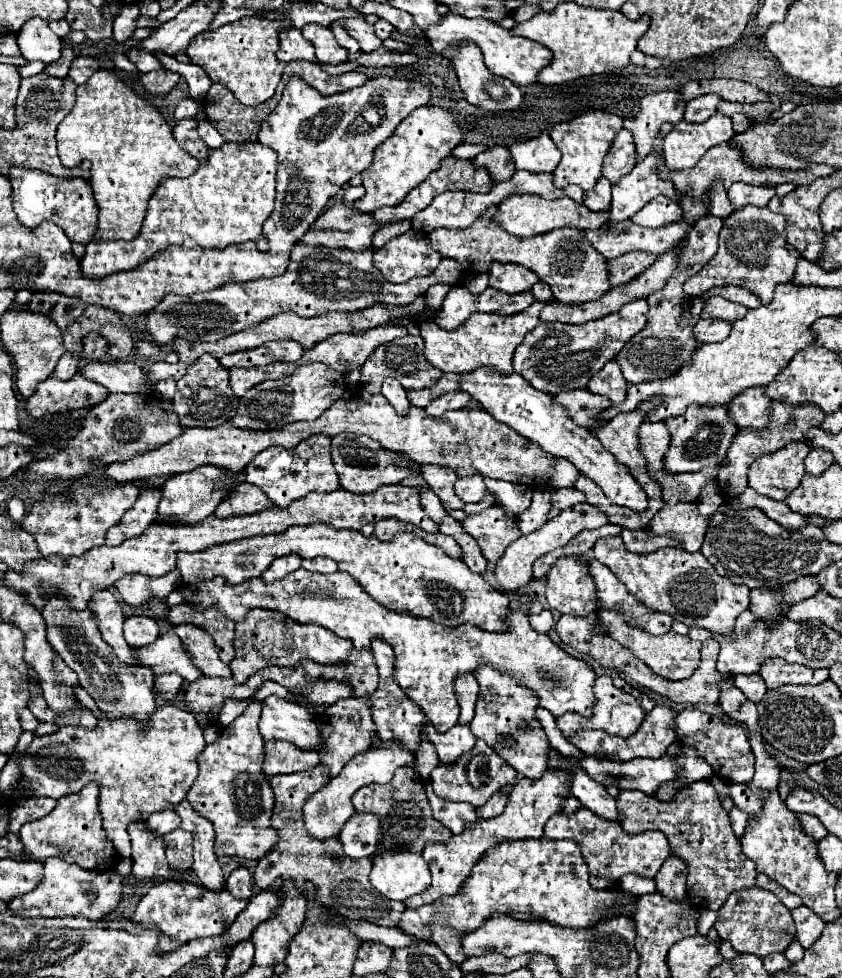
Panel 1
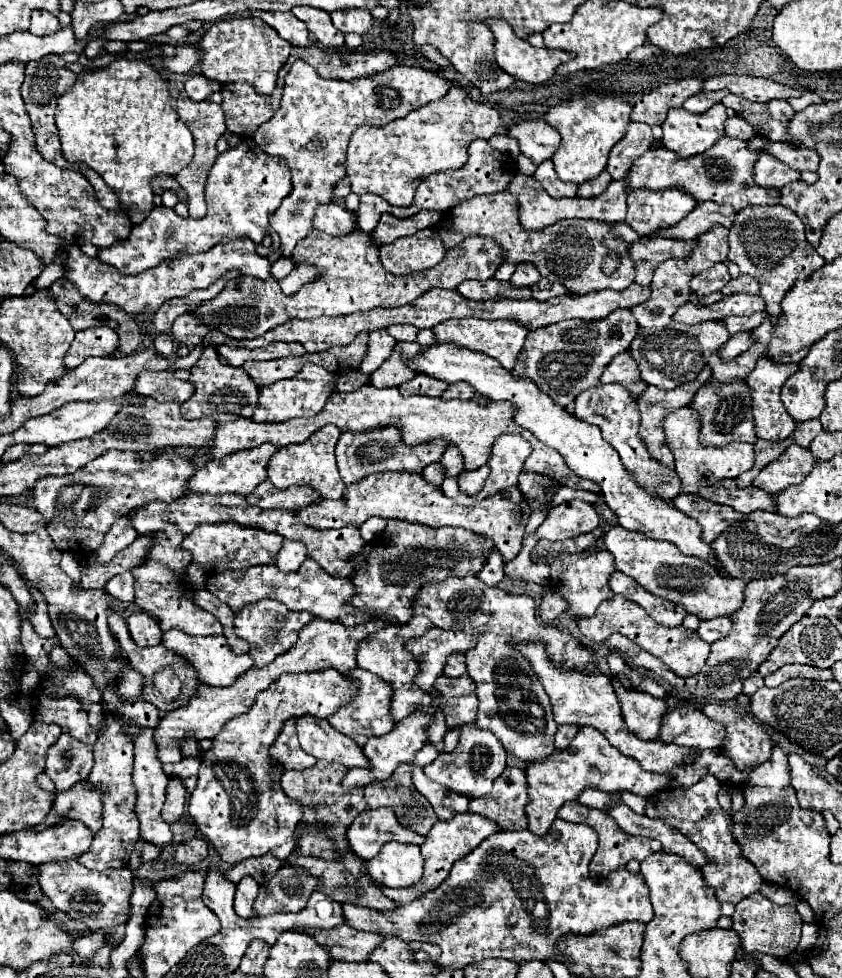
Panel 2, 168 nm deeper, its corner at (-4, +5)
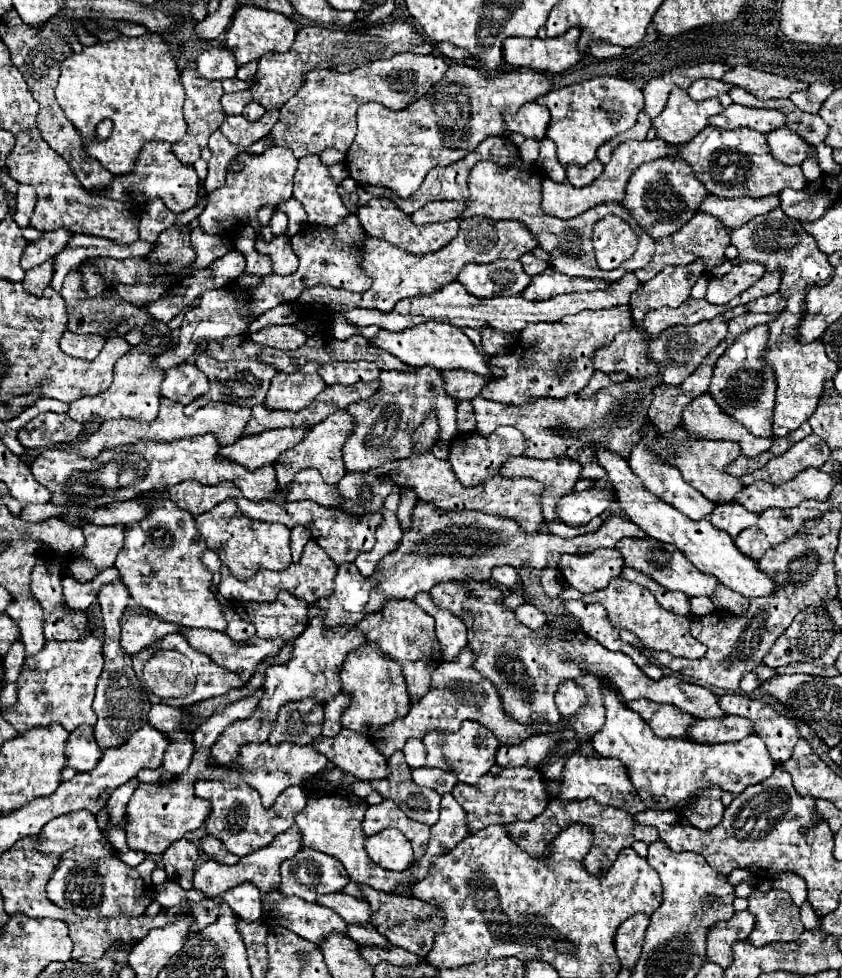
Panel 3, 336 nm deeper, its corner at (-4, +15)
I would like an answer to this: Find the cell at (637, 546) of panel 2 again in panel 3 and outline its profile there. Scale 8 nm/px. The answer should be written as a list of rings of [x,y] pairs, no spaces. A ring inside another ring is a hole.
[[[647,536],[647,538],[623,538],[615,544],[615,548],[623,554],[625,566],[651,576],[655,582],[659,582],[667,590],[681,590],[691,598],[691,596],[711,596],[715,588],[719,586],[719,580],[715,580],[715,576],[695,568],[687,560],[687,556],[683,556],[683,552],[679,552],[673,544],[665,544]]]

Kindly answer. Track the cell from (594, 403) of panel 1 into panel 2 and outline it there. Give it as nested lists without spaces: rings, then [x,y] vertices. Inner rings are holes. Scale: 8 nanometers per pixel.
[[[599,384],[593,386],[591,390],[585,390],[583,394],[577,396],[577,416],[599,426],[603,438],[617,450],[625,470],[635,478],[643,490],[653,494],[655,498],[661,500],[673,500],[681,494],[681,482],[675,470],[667,470],[665,466],[659,466],[647,450],[647,446],[639,438],[639,424],[641,416],[637,412],[637,396],[631,394],[625,386],[621,384]]]

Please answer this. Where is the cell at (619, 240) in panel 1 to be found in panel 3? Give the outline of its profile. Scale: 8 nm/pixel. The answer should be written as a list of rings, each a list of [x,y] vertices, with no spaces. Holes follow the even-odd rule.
[[[707,194],[699,204],[699,212],[707,212],[723,222],[725,228],[737,228],[745,224],[753,216],[769,212],[771,208],[779,206],[779,196],[765,196],[765,198],[719,198]]]

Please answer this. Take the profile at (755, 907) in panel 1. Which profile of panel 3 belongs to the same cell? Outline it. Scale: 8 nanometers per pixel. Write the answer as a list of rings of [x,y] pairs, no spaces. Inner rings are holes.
[[[753,888],[747,898],[749,912],[755,916],[755,928],[749,934],[753,946],[765,946],[767,942],[791,942],[805,930],[799,918],[799,906],[783,890],[761,892]]]

